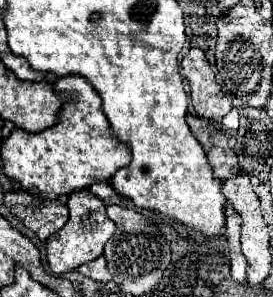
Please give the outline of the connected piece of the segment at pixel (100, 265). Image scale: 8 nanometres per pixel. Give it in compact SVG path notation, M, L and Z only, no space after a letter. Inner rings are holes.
M98 257L98 259L94 259L92 263L80 265L78 271L80 271L82 275L94 279L94 281L110 281L110 279L112 279L112 275L110 275L108 269L106 269L106 259L104 259L104 257Z

